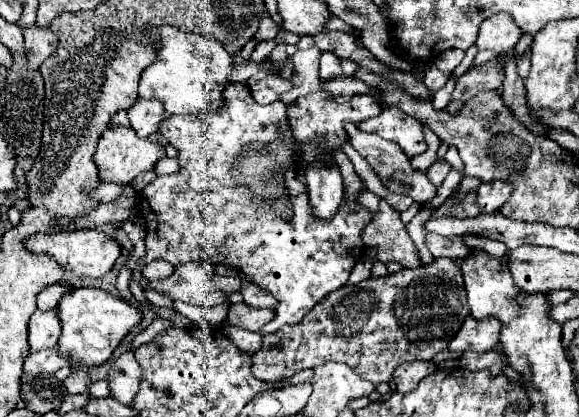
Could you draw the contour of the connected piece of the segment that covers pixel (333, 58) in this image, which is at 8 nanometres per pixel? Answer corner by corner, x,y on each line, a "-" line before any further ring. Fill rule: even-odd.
323,53
320,59
320,80
322,82
343,74
339,57
333,53

